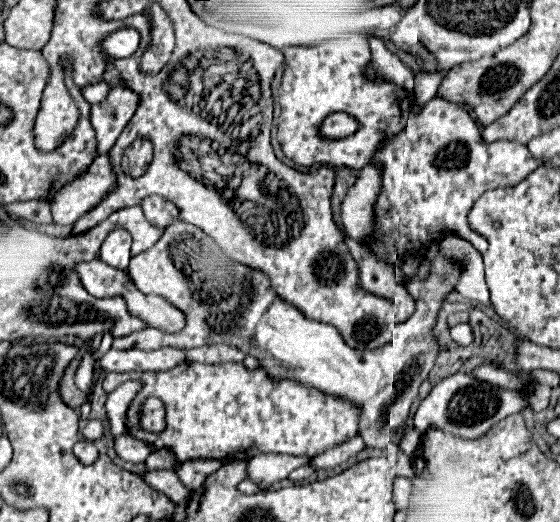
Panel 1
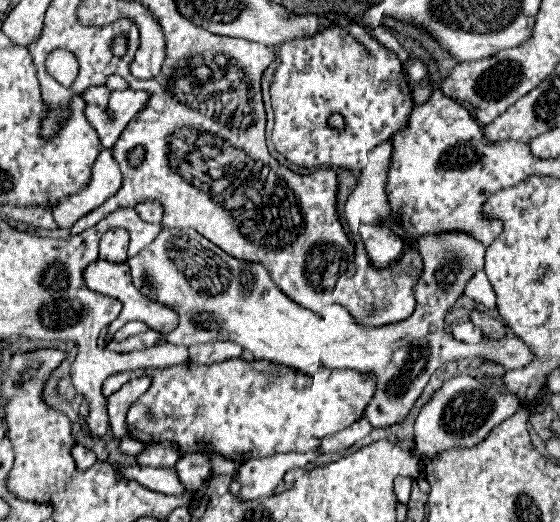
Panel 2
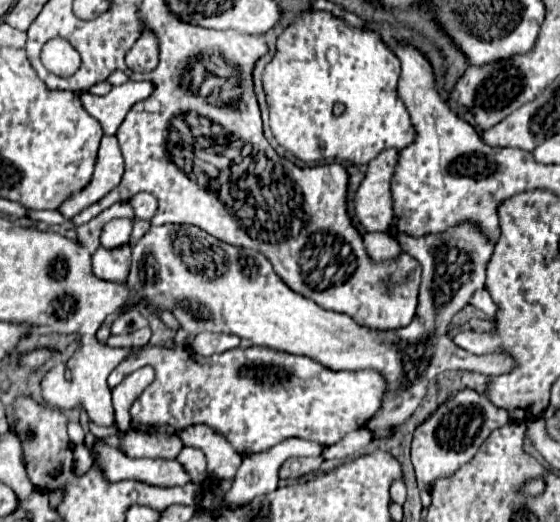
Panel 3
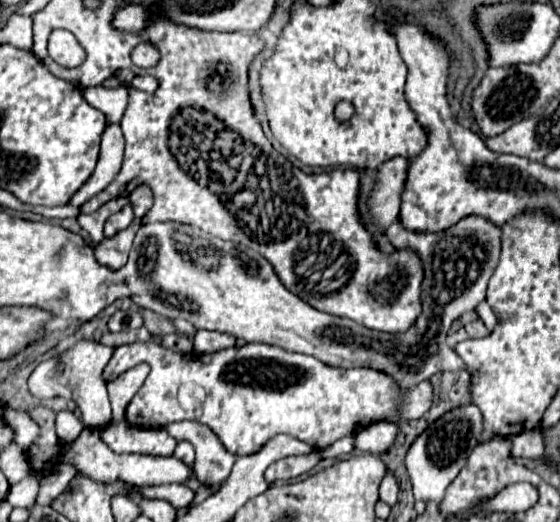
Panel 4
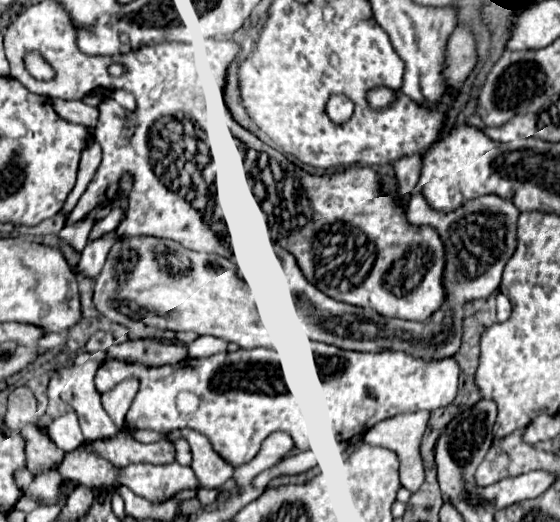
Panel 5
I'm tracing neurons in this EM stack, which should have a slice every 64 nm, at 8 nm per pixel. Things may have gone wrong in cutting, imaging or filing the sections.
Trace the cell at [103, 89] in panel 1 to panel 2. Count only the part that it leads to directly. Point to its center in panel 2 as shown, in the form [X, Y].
[99, 95]

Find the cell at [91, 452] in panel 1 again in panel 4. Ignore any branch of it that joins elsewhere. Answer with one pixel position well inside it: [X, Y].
[53, 485]

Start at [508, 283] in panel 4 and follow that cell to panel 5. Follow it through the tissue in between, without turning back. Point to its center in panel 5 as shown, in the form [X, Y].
[559, 320]

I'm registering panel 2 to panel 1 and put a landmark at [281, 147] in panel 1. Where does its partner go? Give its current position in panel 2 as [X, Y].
[280, 146]

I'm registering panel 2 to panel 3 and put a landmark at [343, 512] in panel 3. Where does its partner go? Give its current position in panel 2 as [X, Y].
[345, 504]

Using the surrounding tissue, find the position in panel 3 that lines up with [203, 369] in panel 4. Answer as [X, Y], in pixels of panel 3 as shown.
[207, 372]

